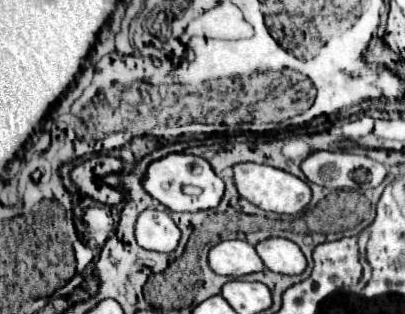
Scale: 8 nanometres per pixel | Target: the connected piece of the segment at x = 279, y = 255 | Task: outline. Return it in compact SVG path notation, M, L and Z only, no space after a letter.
M269 238L255 246L257 254L261 256L263 264L279 274L303 274L307 268L307 258L303 256L301 248L291 240Z

